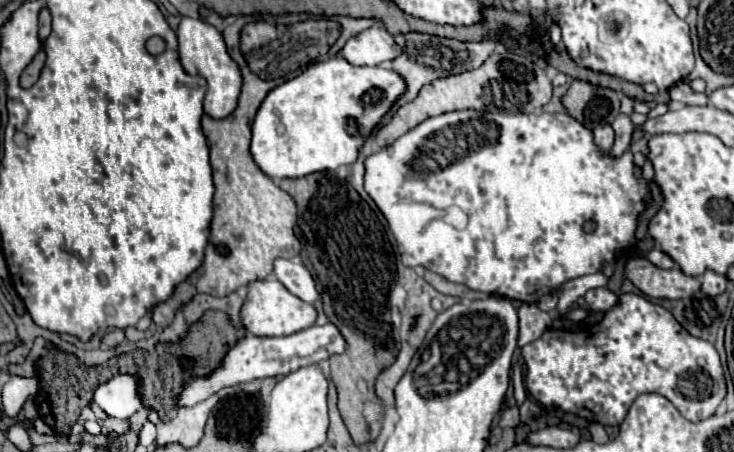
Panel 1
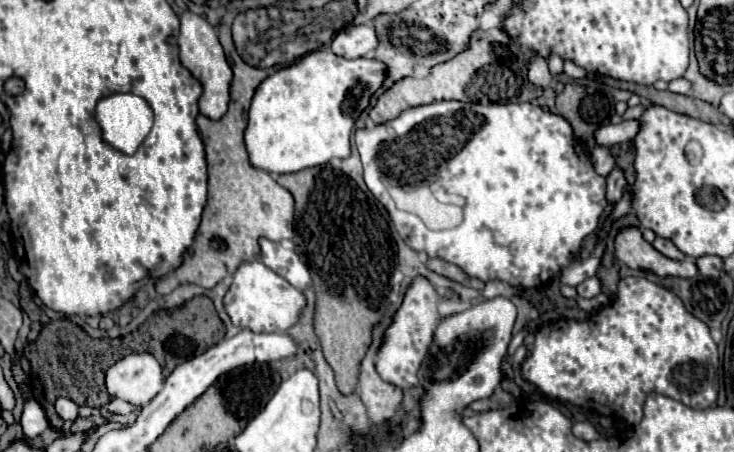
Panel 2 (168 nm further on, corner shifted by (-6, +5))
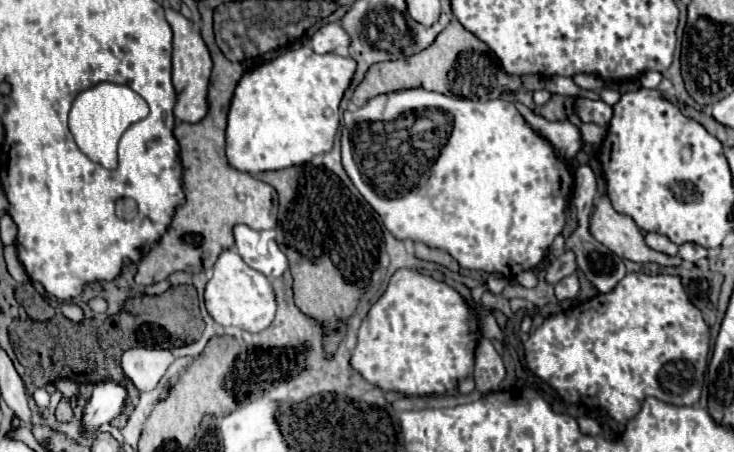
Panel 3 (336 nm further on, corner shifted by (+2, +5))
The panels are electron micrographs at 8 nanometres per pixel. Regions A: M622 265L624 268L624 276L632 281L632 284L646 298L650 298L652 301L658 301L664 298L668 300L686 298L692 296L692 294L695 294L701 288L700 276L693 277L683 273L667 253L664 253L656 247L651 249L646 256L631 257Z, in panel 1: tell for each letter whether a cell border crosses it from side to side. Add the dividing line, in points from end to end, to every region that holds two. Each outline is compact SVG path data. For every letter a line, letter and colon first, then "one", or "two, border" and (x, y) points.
A: two, border (646, 256), (649, 261), (661, 268), (676, 266)

